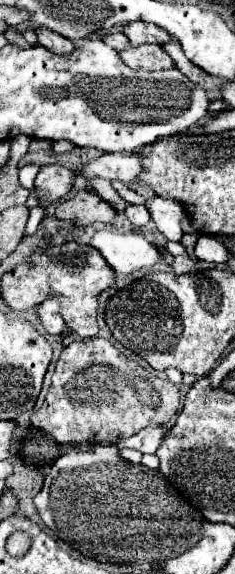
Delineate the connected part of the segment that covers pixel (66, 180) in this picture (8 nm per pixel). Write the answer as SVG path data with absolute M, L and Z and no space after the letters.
M49 165L49 167L41 167L41 171L37 173L35 179L35 187L39 191L45 193L45 197L39 199L39 205L53 205L57 203L61 197L65 197L71 189L75 181L75 173L71 169L65 169L61 165Z

